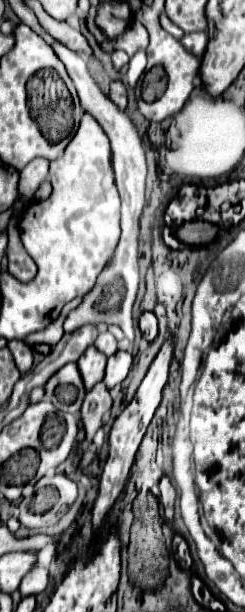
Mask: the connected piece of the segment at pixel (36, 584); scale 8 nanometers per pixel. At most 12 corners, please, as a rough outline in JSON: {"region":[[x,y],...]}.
{"region":[[36,564],[24,576],[22,596],[38,596],[48,586],[48,570]]}

